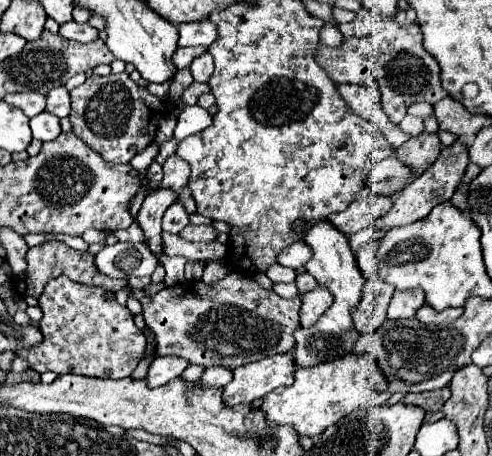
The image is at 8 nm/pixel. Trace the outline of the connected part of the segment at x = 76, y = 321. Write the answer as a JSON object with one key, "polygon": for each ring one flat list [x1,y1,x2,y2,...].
{"polygon":[[64,276,48,282,40,298,44,316,38,322,44,342,36,348,18,352,16,356,28,360,38,374,52,370,56,374,114,380,130,376,146,352,146,336,136,328,128,308,122,308,116,300,106,300,104,294,104,288,78,284]]}

